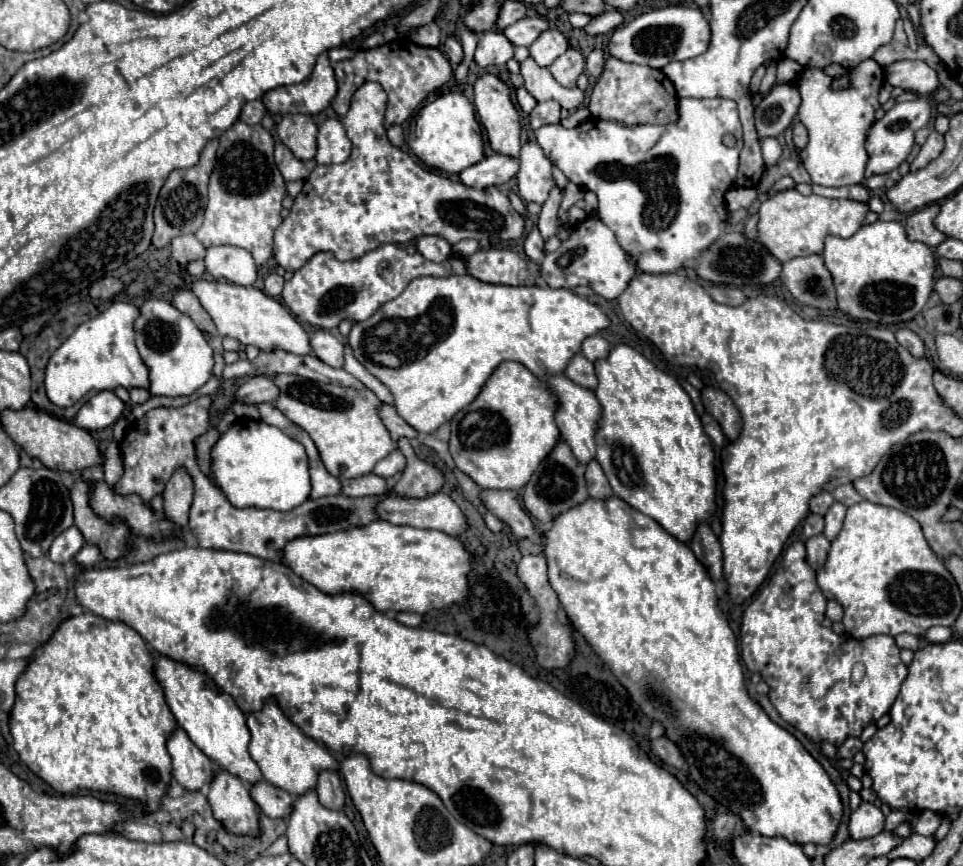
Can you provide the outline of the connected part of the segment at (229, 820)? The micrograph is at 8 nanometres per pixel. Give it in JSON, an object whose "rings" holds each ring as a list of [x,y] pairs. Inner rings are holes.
{"rings":[[[217,771],[207,791],[213,815],[235,835],[259,833],[259,811],[249,795],[249,787],[227,771]]]}

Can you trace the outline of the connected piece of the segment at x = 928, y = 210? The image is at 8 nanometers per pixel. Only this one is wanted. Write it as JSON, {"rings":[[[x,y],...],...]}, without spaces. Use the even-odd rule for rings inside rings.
{"rings":[[[937,203],[927,205],[927,207],[911,213],[907,217],[907,223],[905,223],[909,241],[919,241],[919,243],[925,243],[929,247],[937,247],[941,241],[945,241],[947,237],[933,225],[933,219],[937,217],[937,213],[939,213]]]}

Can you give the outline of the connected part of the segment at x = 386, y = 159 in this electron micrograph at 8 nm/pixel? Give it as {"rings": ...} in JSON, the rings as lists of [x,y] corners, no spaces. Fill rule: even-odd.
{"rings":[[[365,81],[351,97],[349,113],[341,119],[347,137],[353,143],[351,157],[341,165],[317,165],[313,173],[305,179],[303,191],[293,199],[293,207],[283,223],[273,235],[273,257],[277,265],[287,271],[301,269],[315,253],[329,251],[339,261],[351,261],[375,249],[383,243],[407,243],[421,235],[439,235],[449,241],[449,245],[459,243],[465,237],[457,237],[459,231],[487,231],[497,233],[499,239],[519,239],[523,235],[525,223],[521,215],[511,207],[507,195],[497,187],[487,187],[483,191],[471,189],[461,181],[451,181],[435,171],[421,169],[407,153],[393,147],[387,139],[383,117],[387,109],[387,93],[375,81]]]}

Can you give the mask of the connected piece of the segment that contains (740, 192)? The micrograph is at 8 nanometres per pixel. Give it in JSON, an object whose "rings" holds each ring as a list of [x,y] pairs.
{"rings":[[[731,187],[727,193],[725,193],[725,205],[729,211],[737,211],[741,207],[749,207],[757,201],[757,191],[751,187]]]}

